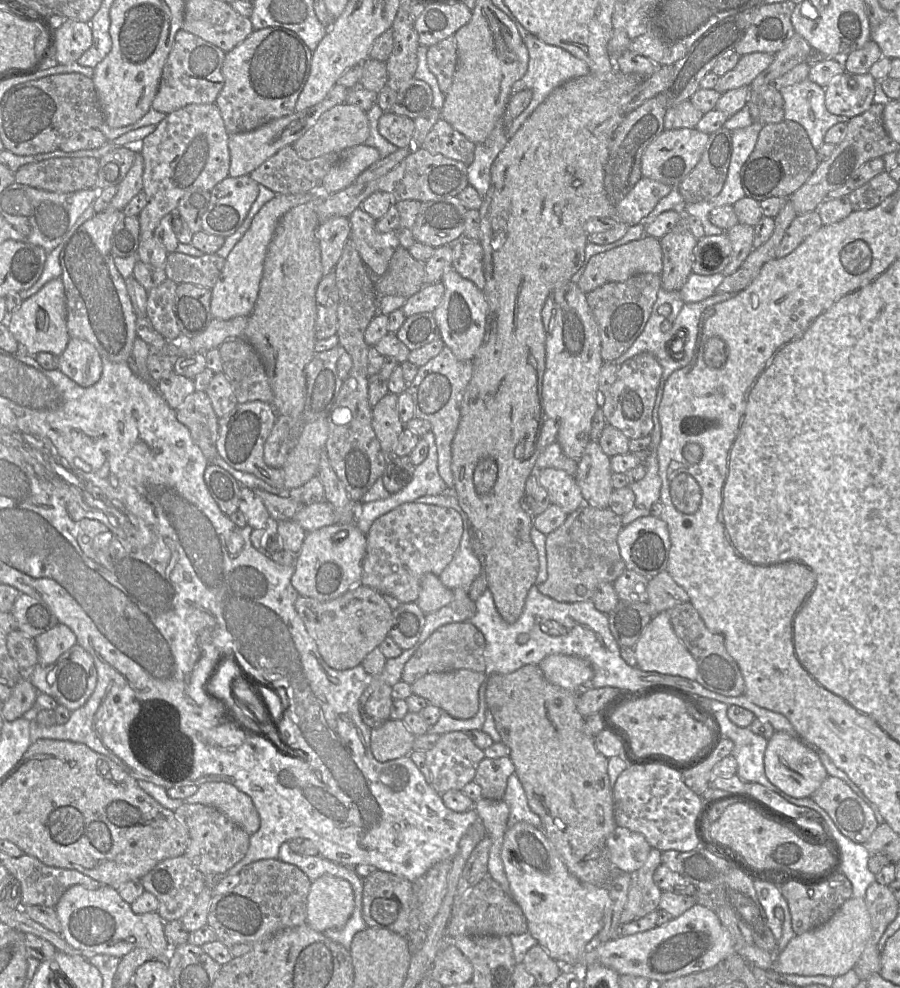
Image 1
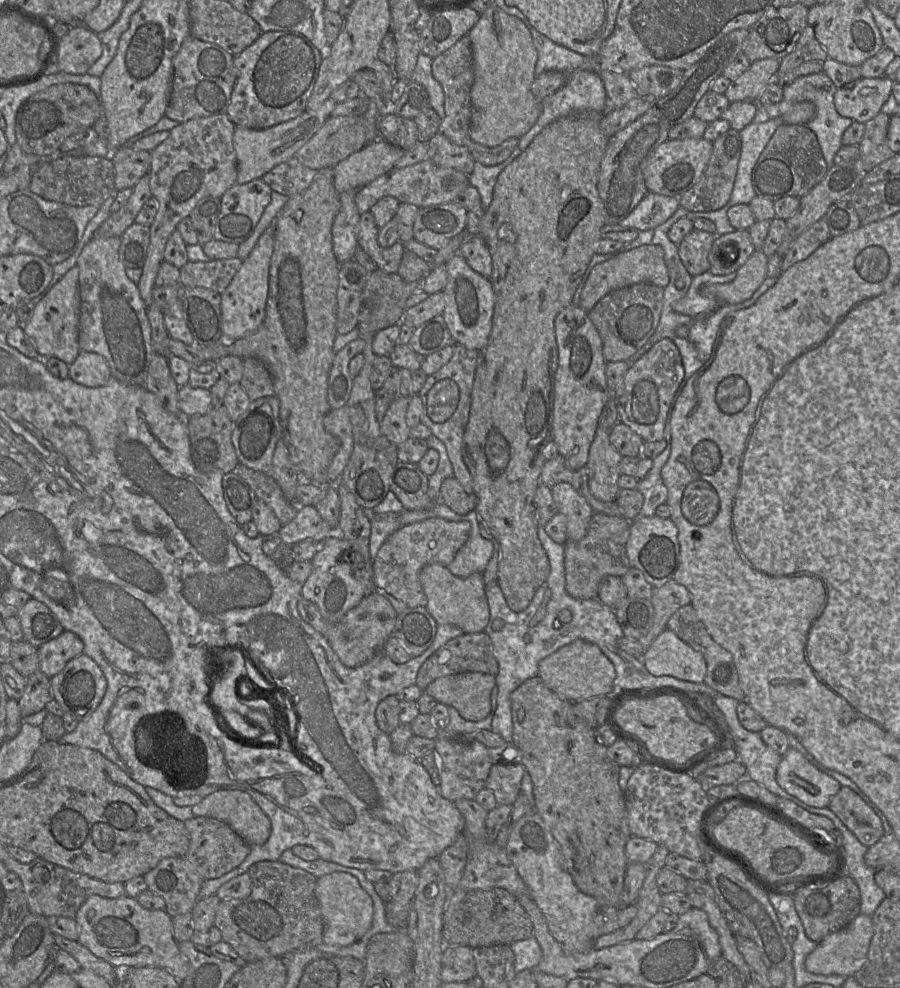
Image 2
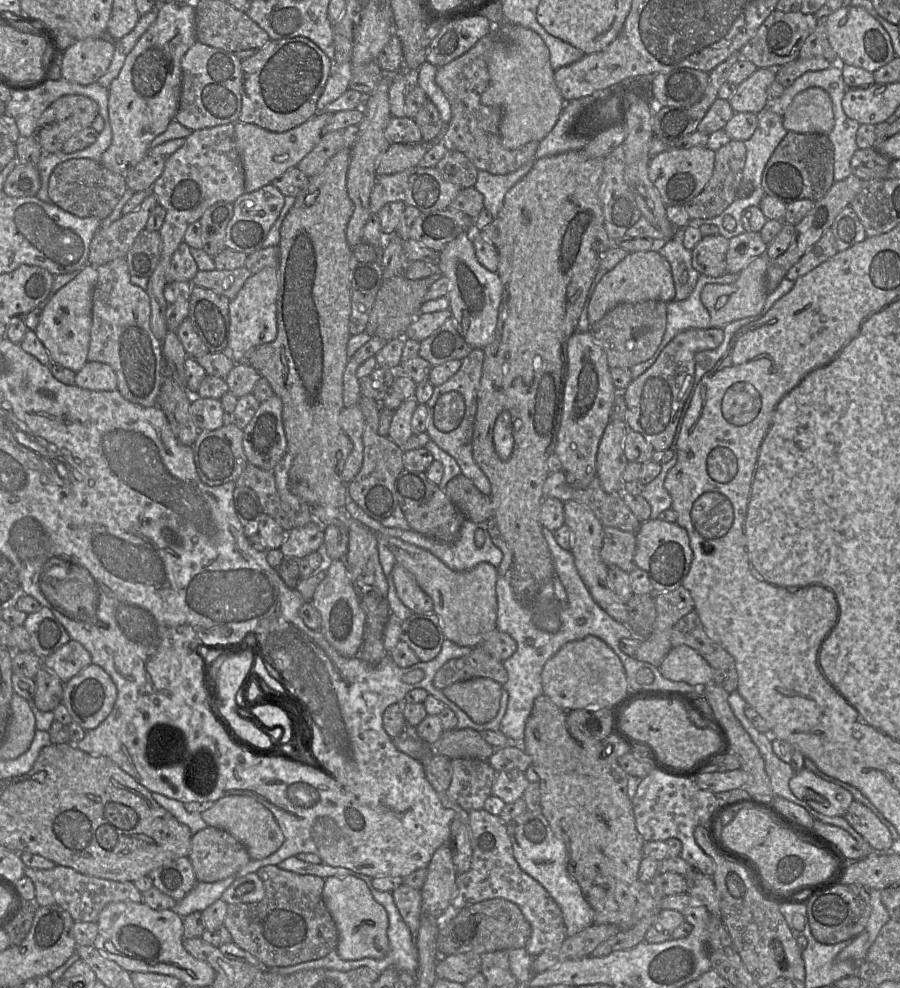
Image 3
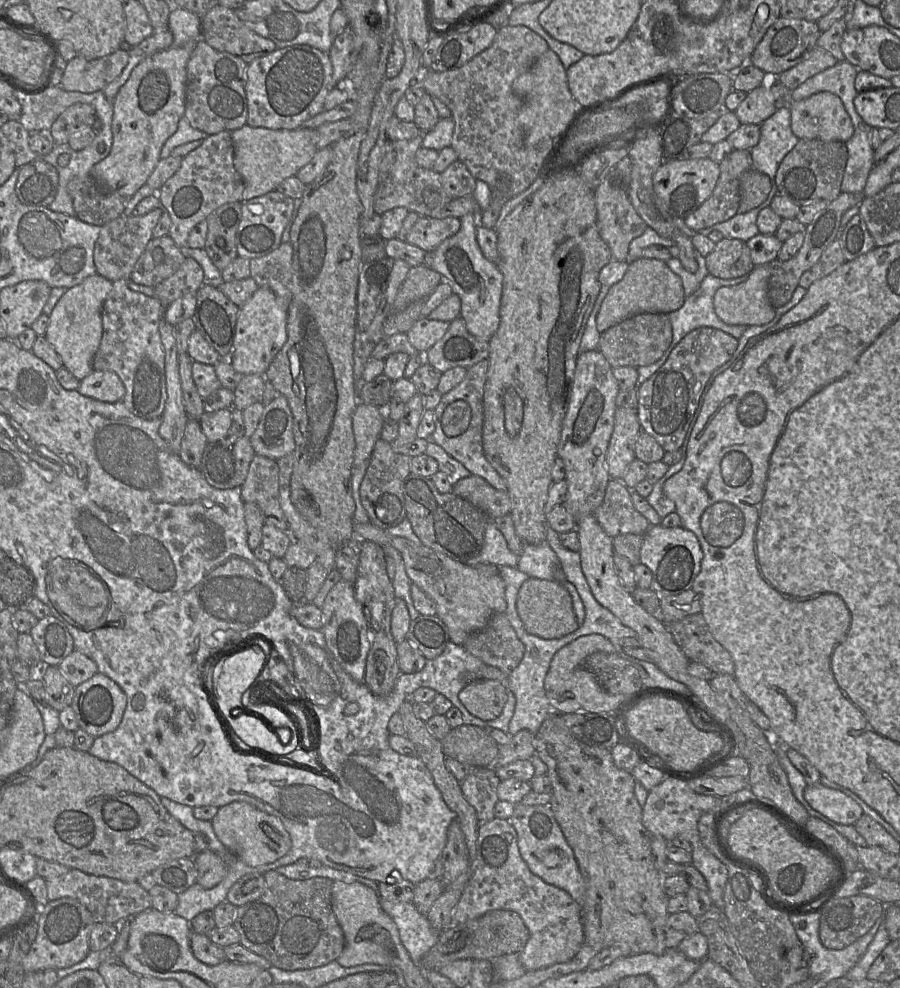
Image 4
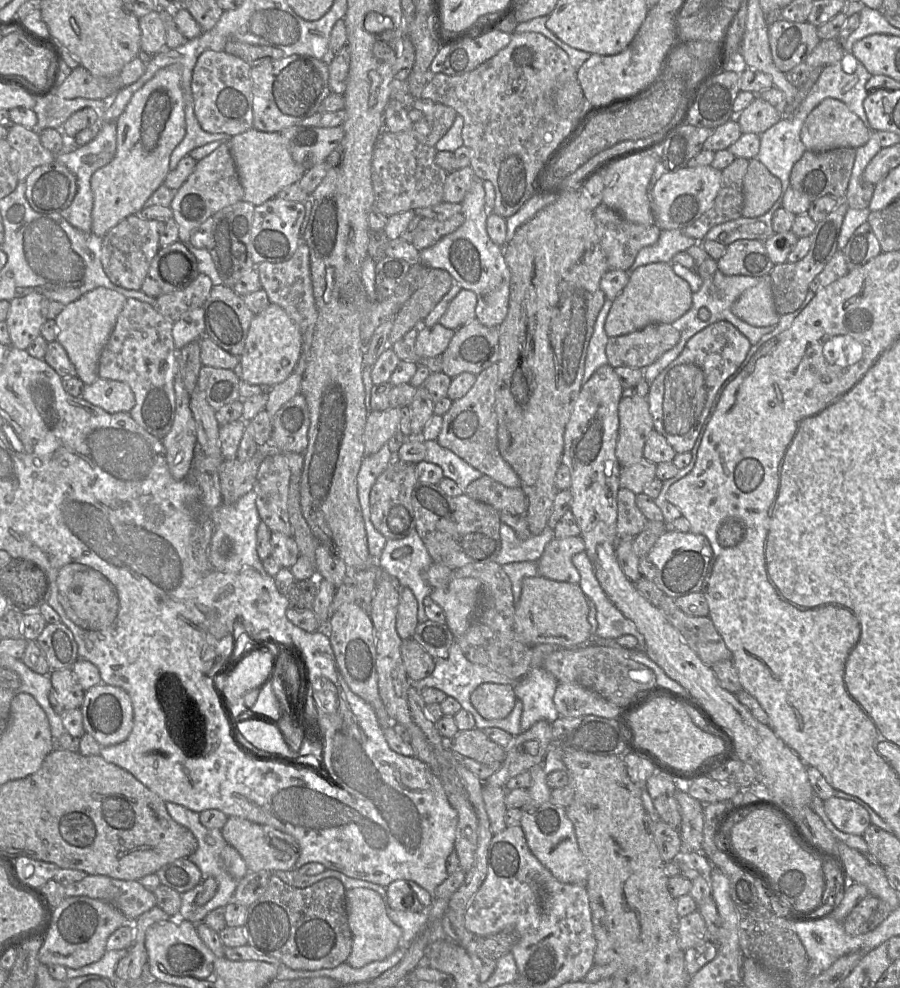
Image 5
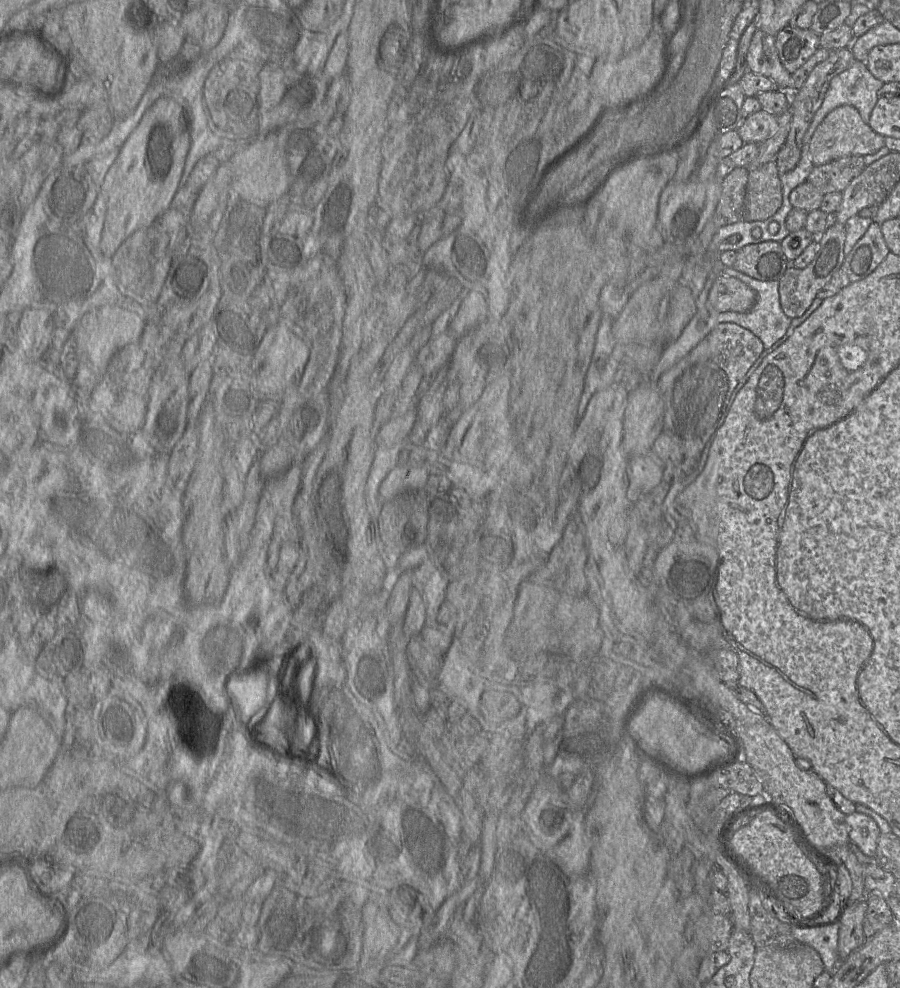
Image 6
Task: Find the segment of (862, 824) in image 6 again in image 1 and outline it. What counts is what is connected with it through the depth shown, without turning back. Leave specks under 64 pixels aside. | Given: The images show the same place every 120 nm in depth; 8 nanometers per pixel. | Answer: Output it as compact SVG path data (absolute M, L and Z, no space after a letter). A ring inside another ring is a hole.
M776 731L768 740L764 755L764 770L770 782L791 797L811 797L828 777L813 746L804 745L789 734Z

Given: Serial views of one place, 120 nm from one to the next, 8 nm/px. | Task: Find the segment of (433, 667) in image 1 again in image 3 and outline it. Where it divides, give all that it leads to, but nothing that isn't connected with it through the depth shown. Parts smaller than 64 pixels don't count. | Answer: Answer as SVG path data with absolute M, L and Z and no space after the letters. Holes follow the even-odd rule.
M480 645L461 658L449 660L435 674L434 686L442 690L451 684L472 678L490 678L502 686L508 680L508 674L502 662L489 655Z

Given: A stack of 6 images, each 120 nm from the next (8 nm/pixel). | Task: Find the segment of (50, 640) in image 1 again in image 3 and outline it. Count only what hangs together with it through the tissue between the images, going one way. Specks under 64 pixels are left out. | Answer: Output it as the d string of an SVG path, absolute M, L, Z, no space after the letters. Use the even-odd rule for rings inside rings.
M72 639L43 659L44 667L53 671L62 683L66 683L90 664L90 653L78 641Z

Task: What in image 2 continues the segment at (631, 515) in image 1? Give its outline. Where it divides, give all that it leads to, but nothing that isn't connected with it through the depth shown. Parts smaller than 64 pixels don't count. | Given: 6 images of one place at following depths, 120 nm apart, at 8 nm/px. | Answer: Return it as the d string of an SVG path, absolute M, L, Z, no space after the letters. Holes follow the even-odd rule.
M670 444L653 459L653 465L646 477L639 481L636 489L644 496L643 506L637 518L646 518L655 515L656 508L666 503L668 497L667 487L663 483L661 470L670 455Z

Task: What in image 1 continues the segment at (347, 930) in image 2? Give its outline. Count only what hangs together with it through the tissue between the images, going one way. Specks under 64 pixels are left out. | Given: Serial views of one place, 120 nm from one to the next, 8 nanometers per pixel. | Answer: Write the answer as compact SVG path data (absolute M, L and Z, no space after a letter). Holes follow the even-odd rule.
M324 875L312 882L307 898L307 924L315 931L339 930L354 912L351 884L341 878Z

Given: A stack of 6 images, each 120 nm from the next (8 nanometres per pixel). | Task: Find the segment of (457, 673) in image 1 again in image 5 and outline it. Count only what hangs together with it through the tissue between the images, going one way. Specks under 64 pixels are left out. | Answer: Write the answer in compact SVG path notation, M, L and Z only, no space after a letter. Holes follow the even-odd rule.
M483 683L470 696L478 713L486 720L502 720L512 712L517 697L512 684Z

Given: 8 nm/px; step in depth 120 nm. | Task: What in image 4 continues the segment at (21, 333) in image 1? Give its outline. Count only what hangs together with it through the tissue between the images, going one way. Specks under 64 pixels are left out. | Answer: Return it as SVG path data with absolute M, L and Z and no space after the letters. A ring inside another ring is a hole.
M99 274L89 276L80 284L68 288L49 316L44 337L60 356L63 367L78 380L82 380L94 370L93 359L103 334L102 307L111 289L112 281Z

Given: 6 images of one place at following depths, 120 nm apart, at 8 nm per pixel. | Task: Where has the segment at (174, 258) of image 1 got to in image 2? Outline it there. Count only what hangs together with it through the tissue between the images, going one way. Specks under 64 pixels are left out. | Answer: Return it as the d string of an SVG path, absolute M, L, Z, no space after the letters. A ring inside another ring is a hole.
M240 258L209 260L207 262L187 262L180 271L181 287L202 287L222 294L236 273L243 260Z

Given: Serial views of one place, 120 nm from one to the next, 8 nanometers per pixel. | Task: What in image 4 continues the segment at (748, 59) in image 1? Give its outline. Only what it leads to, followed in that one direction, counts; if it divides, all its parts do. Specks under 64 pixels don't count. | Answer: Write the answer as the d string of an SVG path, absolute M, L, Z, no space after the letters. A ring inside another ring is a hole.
M767 81L767 83L748 92L735 113L741 124L761 125L776 110L774 104L771 103Z

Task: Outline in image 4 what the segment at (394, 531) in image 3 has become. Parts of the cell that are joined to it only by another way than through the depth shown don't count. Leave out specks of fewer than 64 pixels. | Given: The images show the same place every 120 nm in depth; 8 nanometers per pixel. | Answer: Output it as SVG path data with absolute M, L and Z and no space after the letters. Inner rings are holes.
M490 521L485 531L485 544L481 554L472 565L494 564L496 566L517 567L520 556L513 553L502 532Z

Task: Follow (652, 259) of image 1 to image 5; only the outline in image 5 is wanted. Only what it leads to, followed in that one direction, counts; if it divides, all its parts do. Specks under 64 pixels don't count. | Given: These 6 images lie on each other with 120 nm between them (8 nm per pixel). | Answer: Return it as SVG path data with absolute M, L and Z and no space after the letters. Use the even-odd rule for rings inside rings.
M657 262L643 265L630 274L628 284L612 301L605 321L605 332L610 338L632 333L653 323L671 324L686 313L691 304L691 287L674 272L672 264Z

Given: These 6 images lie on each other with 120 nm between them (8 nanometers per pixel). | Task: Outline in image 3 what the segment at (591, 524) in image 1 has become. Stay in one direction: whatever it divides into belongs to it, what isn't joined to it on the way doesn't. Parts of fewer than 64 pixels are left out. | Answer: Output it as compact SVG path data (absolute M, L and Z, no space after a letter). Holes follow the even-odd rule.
M604 527L601 557L607 566L618 566L630 573L636 569L636 535L613 527Z

